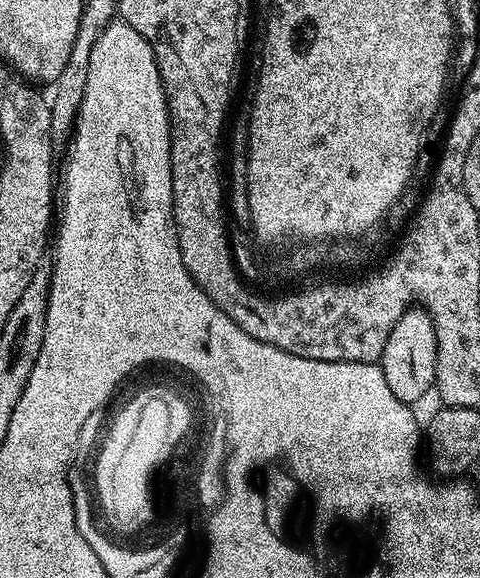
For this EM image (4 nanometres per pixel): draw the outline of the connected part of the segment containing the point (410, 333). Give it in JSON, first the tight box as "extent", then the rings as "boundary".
{"extent":[381,306,437,405],"boundary":[[[412,306],[399,321],[393,325],[393,333],[389,333],[389,341],[385,341],[385,349],[381,366],[385,373],[385,382],[397,401],[408,405],[415,402],[428,390],[435,386],[435,366],[437,365],[437,337],[433,329],[433,321],[429,313],[422,307]]]}

